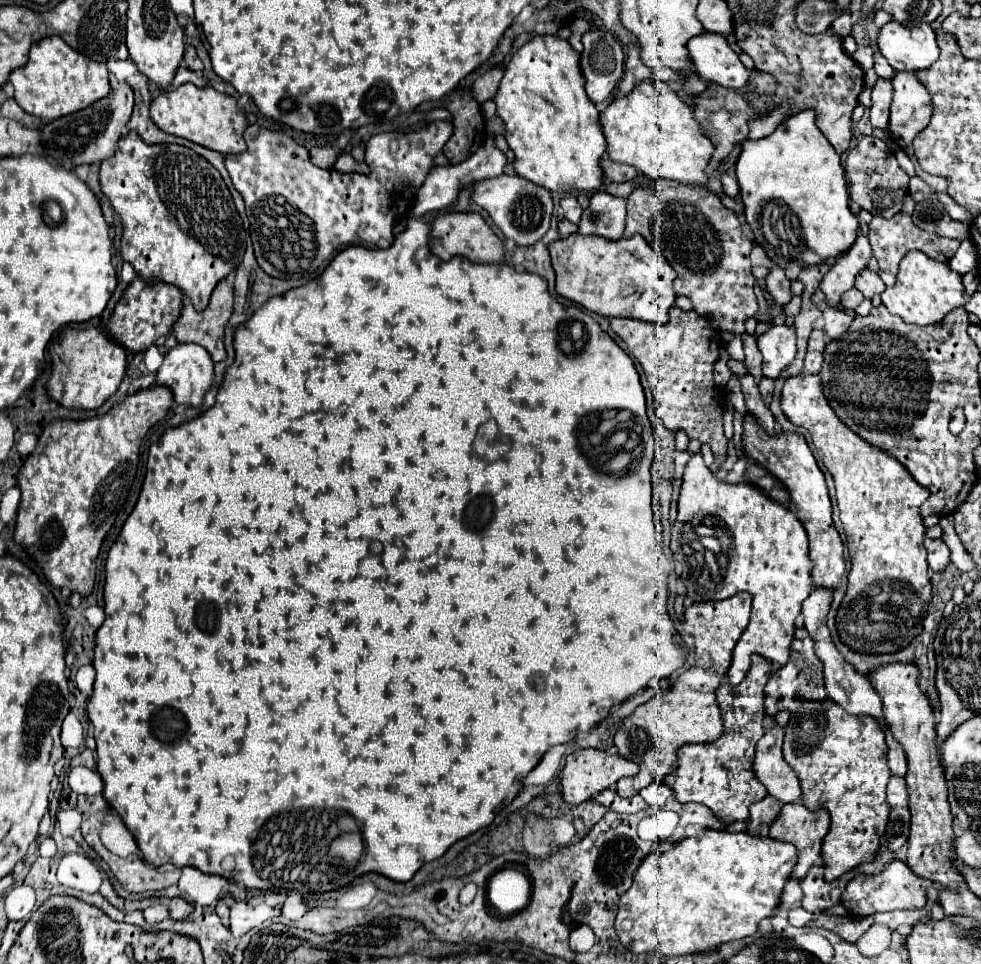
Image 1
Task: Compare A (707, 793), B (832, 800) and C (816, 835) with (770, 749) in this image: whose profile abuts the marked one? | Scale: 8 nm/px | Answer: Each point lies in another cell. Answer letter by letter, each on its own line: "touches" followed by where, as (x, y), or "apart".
A: touches (752, 764)
B: touches (789, 764)
C: touches (791, 802)

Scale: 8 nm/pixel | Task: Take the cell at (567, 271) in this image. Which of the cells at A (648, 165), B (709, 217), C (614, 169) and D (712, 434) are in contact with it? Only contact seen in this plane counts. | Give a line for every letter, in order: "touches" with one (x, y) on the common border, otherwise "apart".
A: apart
B: touches (659, 254)
C: apart
D: touches (644, 320)

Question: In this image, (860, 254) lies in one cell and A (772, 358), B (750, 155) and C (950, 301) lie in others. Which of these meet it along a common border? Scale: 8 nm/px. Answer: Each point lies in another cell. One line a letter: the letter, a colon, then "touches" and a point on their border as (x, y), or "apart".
A: apart
B: touches (848, 248)
C: apart

